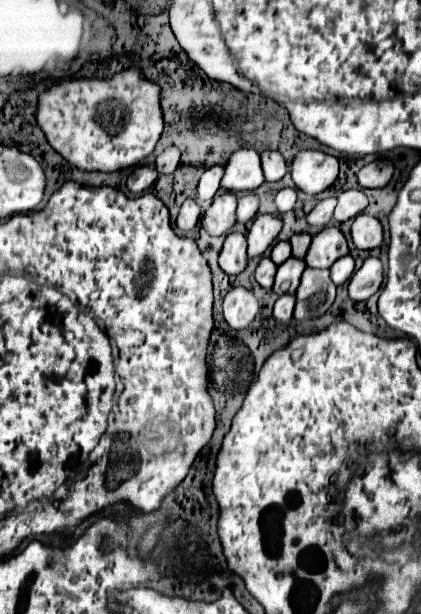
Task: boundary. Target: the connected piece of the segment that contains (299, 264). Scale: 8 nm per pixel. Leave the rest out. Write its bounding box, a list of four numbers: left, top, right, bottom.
[273,256,307,296]

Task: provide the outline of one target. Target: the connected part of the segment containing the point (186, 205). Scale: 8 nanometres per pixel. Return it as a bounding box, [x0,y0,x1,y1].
[177,198,201,232]

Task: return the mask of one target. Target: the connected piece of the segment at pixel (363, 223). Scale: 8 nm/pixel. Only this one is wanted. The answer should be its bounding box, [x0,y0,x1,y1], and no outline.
[351,214,383,250]

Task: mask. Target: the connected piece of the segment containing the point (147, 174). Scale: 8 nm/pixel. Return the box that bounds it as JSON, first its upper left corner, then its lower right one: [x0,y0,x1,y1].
[127,166,157,194]

